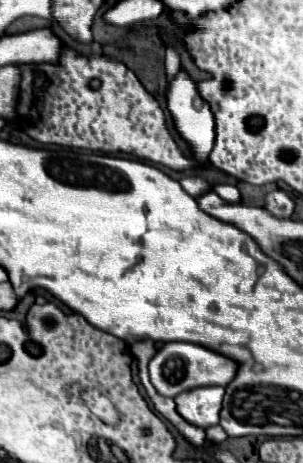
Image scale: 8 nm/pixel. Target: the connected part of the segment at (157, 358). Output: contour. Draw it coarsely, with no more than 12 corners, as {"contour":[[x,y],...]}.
{"contour":[[168,342],[150,360],[150,382],[174,398],[228,386],[238,364],[210,348]]}

